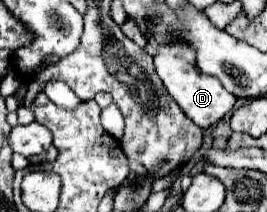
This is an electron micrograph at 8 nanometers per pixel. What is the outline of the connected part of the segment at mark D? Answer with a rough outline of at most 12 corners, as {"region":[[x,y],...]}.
{"region":[[159,45],[155,69],[201,129],[237,101],[189,45]]}

